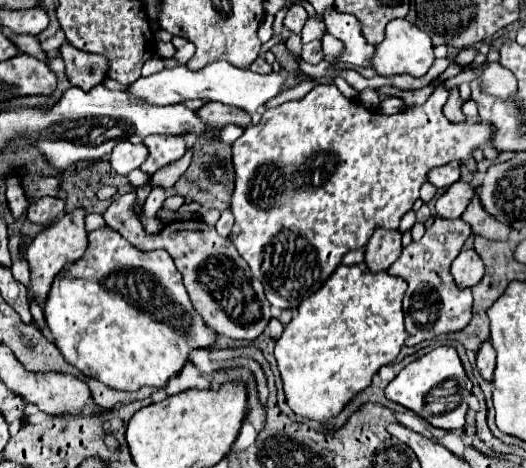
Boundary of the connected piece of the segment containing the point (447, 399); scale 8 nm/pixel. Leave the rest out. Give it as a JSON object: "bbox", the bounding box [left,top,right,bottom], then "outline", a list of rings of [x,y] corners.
{"bbox":[387,346,471,430],"outline":[[[439,346],[407,364],[387,386],[387,400],[401,404],[403,408],[413,410],[423,420],[443,430],[459,430],[465,426],[467,414],[467,396],[471,394],[471,380],[467,378],[461,360],[451,346]]]}

